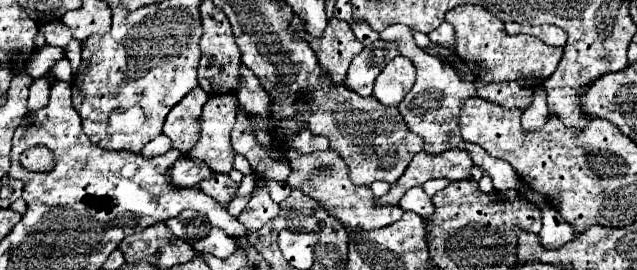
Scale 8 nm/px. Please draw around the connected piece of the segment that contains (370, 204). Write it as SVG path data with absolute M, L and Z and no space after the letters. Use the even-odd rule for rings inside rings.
M285 150L285 156L289 158L291 170L293 170L291 176L287 178L287 182L293 188L303 190L315 202L319 202L327 212L331 212L331 216L335 216L337 220L341 220L349 230L353 230L353 232L365 232L365 230L385 228L385 226L401 220L403 210L399 206L379 206L377 198L371 192L371 188L351 184L347 166L331 150L311 152L311 154L299 154L295 150ZM307 178L311 178L311 188L307 188L307 184L303 184L303 180L307 180Z

